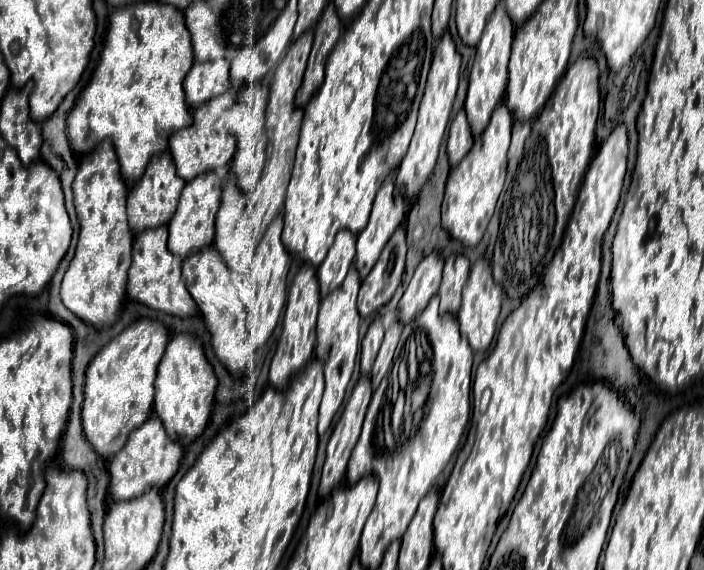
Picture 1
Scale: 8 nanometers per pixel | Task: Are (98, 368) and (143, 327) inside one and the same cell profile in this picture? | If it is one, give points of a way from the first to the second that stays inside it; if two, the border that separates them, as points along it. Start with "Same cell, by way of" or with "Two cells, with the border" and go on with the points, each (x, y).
Same cell, by way of (119, 348)

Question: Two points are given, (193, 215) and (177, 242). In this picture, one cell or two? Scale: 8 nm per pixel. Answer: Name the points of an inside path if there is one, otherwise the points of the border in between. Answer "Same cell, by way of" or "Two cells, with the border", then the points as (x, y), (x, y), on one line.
Same cell, by way of (181, 240)

